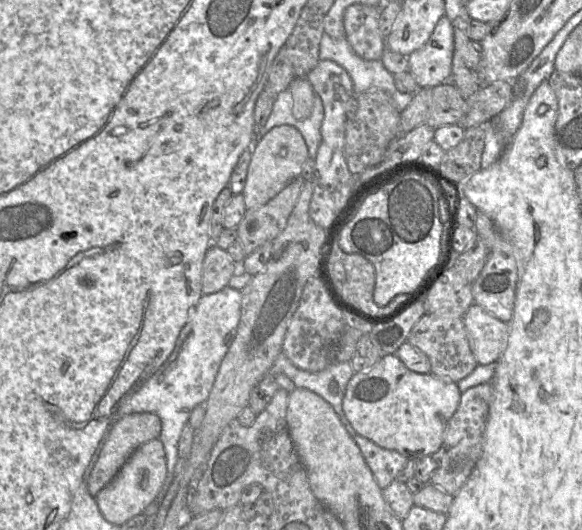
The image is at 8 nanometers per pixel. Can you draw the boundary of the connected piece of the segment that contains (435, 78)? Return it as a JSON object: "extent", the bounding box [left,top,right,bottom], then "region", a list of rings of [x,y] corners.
{"extent":[408,16,454,89],"region":[[[443,16],[429,40],[408,56],[408,71],[419,89],[432,88],[450,80],[454,52],[454,28]]]}

